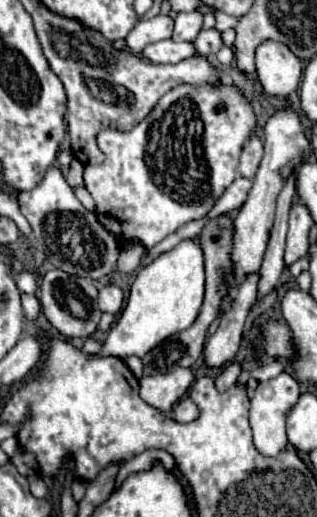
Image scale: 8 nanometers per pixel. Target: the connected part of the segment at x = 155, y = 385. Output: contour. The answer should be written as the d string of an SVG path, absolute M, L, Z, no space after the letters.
M191 368L173 370L169 374L153 374L141 378L141 398L161 412L169 412L171 406L187 392L193 382Z

